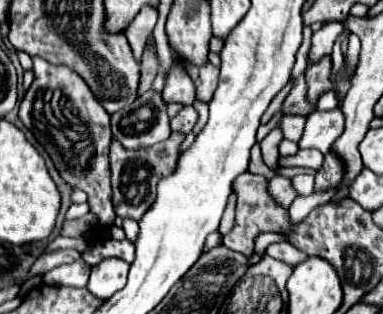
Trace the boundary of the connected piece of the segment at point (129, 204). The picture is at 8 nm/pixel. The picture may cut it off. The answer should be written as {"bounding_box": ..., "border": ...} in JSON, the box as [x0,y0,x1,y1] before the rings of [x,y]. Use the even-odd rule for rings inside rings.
{"bounding_box":[110,132,184,222],"border":[[[172,132],[172,136],[162,144],[154,144],[154,148],[140,148],[140,150],[126,150],[120,144],[112,142],[110,168],[112,168],[112,204],[116,216],[134,218],[136,222],[140,222],[150,204],[154,204],[156,200],[156,184],[176,170],[182,140],[184,134]]]}

